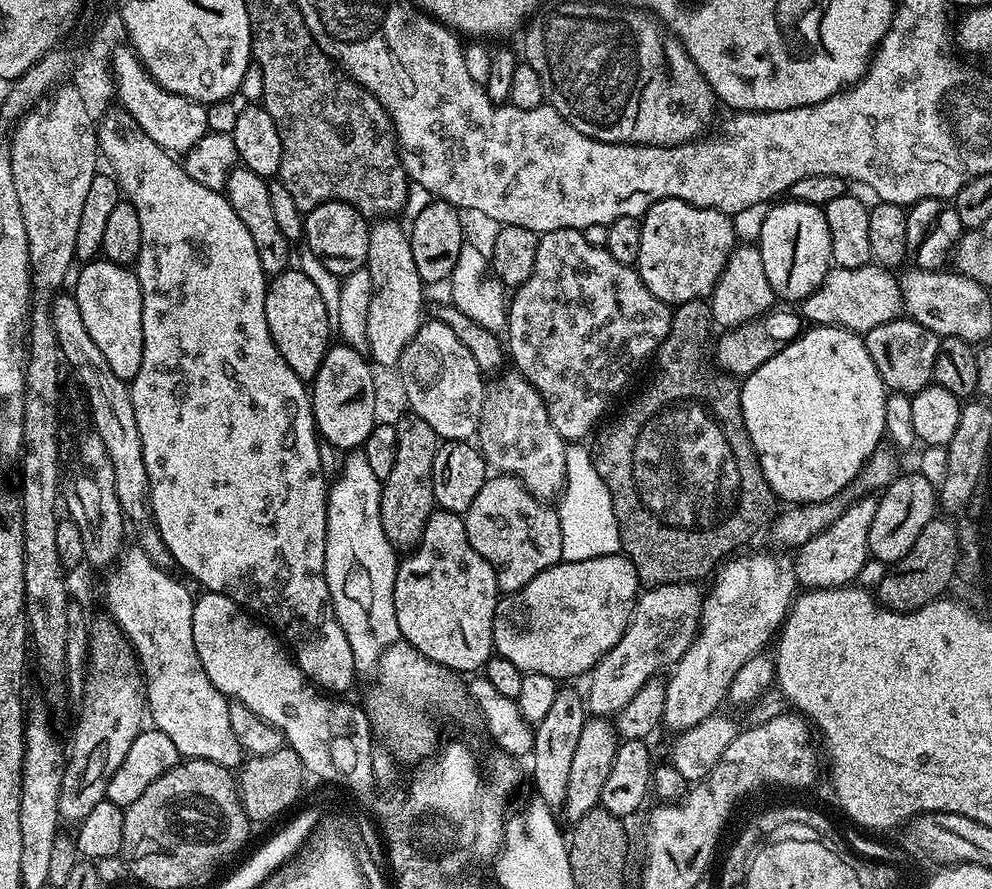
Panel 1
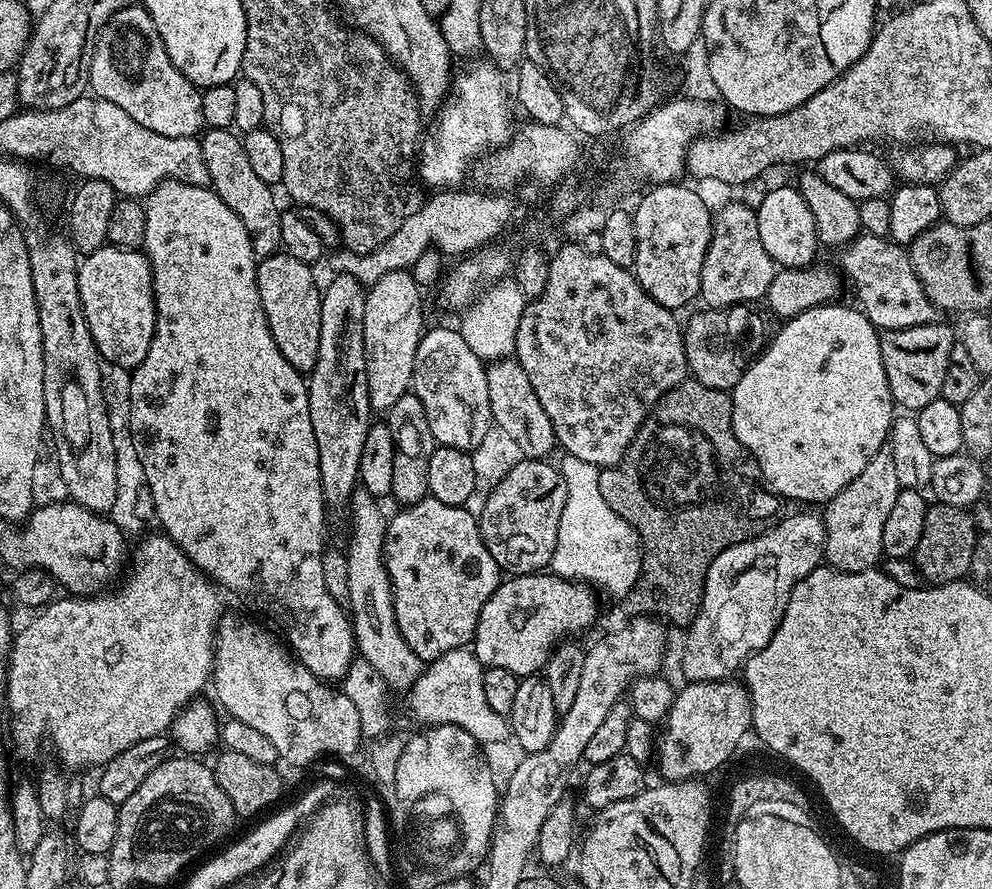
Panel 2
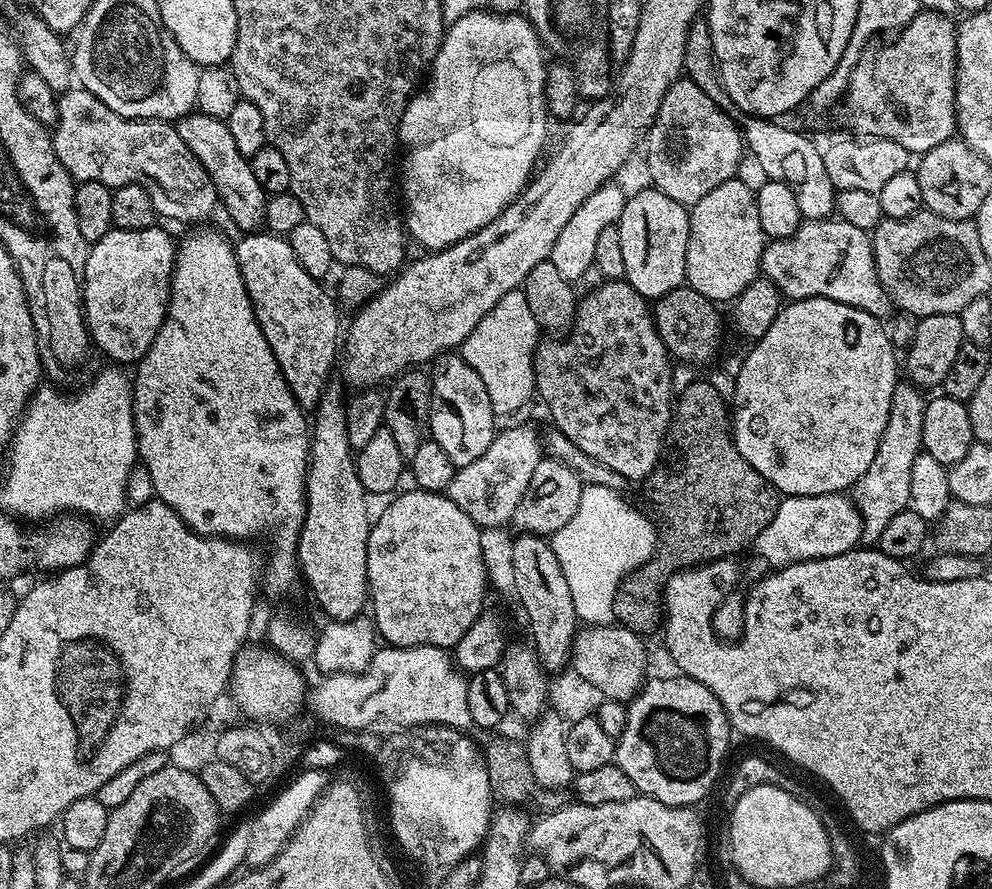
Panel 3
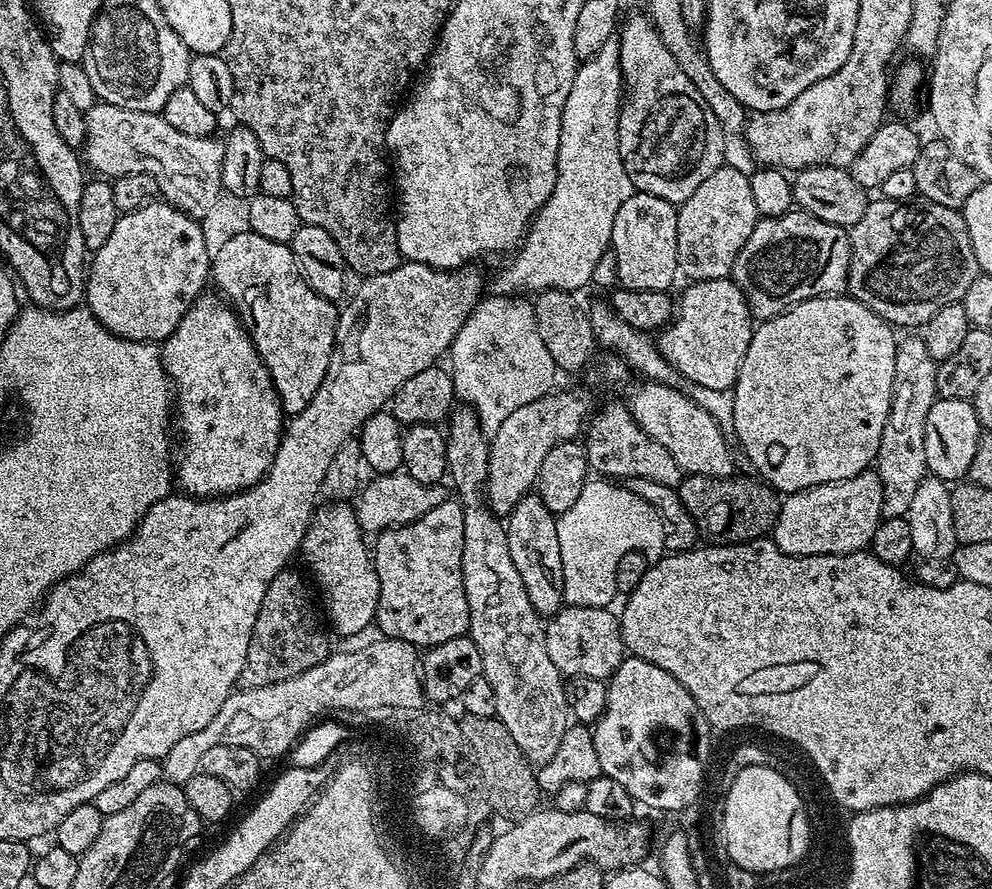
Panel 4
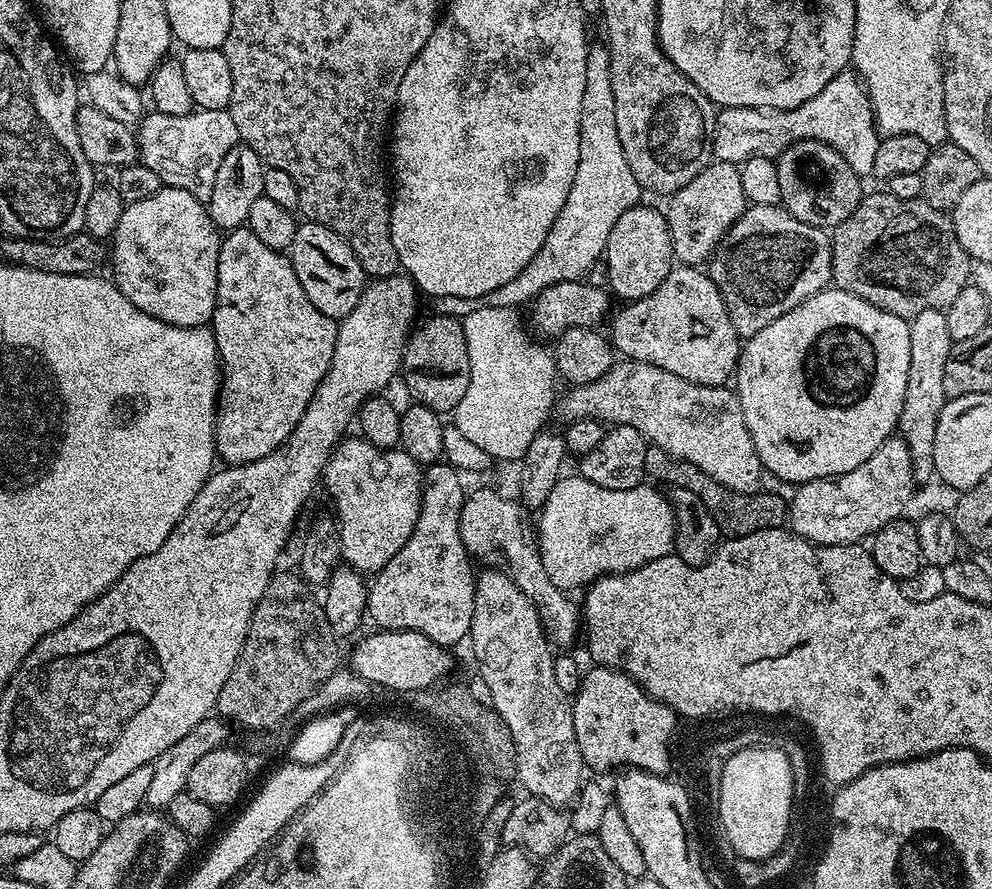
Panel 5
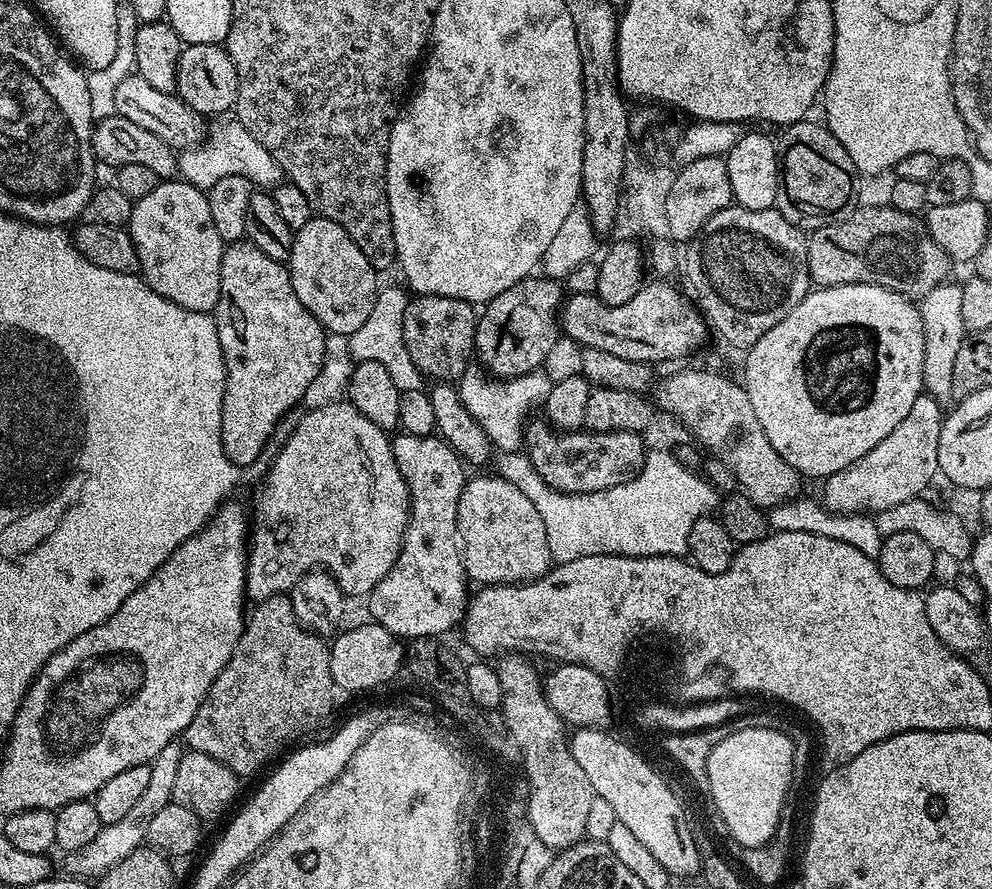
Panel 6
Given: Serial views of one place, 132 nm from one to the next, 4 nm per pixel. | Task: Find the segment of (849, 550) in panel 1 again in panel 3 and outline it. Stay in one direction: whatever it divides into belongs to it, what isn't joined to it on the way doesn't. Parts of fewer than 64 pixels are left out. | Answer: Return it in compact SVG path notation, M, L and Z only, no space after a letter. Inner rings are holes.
M911 382L897 383L890 402L890 414L886 418L886 430L882 430L878 450L870 466L866 466L866 474L862 474L850 489L850 499L860 514L860 539L865 545L875 545L882 530L886 530L886 522L890 522L894 514L909 507L910 466L914 466L914 458L922 450L925 403L925 393L917 385Z

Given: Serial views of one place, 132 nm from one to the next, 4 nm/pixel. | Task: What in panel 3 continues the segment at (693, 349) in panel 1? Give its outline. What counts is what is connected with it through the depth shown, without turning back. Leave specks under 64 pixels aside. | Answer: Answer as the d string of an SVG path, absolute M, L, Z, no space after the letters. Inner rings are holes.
M696 378L692 384L678 392L674 404L674 419L670 425L670 444L676 456L665 455L642 487L650 503L656 507L658 521L658 543L652 557L643 568L632 573L620 583L614 598L616 620L631 632L647 634L657 631L662 620L662 589L675 572L695 568L697 564L708 564L712 560L735 557L744 547L755 545L758 534L770 526L778 510L781 497L746 458L736 449L730 431L730 408L719 396L709 379Z

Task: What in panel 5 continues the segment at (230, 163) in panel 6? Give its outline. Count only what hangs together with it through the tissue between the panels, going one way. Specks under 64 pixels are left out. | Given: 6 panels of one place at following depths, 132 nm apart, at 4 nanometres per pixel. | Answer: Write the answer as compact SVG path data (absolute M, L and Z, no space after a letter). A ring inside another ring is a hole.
M202 108L187 116L171 116L152 110L138 125L139 159L150 166L167 187L181 188L205 202L214 190L214 178L218 178L222 158L230 154L239 140L234 118L226 110Z

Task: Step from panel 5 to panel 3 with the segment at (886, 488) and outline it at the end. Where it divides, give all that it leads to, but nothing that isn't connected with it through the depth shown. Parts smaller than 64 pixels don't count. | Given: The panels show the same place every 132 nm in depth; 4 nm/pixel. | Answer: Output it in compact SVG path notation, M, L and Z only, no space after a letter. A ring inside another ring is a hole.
M835 492L825 496L784 496L770 526L766 526L762 534L758 534L754 551L769 564L767 566L769 569L775 570L803 560L817 560L834 554L850 552L860 543L860 514L847 495Z

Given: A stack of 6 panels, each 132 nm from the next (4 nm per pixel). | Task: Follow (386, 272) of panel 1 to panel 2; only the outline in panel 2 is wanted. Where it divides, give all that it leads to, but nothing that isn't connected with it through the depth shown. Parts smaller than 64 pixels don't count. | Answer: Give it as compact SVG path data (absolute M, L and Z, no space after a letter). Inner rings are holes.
M411 271L382 274L378 282L367 289L365 320L362 326L365 338L366 382L369 406L373 413L387 414L412 387L414 354L420 337L426 331L424 312L420 309L422 288L416 284Z

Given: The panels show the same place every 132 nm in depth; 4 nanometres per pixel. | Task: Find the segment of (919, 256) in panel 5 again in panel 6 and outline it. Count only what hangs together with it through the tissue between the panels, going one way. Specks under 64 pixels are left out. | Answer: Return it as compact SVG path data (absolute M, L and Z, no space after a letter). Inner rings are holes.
M890 206L857 207L848 217L807 233L808 279L816 288L839 284L873 284L894 290L916 302L949 279L948 255L934 242L925 221Z

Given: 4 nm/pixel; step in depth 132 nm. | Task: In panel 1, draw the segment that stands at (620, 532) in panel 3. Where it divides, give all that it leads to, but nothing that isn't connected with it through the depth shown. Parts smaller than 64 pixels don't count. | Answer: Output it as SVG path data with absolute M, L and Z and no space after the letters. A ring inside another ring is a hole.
M572 442L564 449L566 454L566 476L559 493L558 511L562 526L562 557L570 563L579 560L614 555L621 551L620 527L614 514L614 502L606 482L596 469L593 453L584 449L580 442Z

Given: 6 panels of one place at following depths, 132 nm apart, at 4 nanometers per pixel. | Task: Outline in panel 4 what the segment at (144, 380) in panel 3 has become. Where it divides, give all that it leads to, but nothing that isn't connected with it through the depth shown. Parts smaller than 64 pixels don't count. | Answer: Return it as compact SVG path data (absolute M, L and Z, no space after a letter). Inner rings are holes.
M201 294L199 298L192 304L190 310L182 318L182 322L178 322L178 326L174 330L174 334L170 334L162 341L160 348L160 357L164 363L164 369L169 380L174 385L174 420L180 423L180 444L178 440L178 463L174 468L174 476L178 481L178 488L181 493L197 498L215 498L218 496L230 496L234 492L244 492L250 486L254 486L260 480L267 476L272 463L276 457L276 451L280 448L280 437L282 429L286 424L286 413L280 407L280 395L276 393L274 382L270 378L270 374L266 370L266 366L262 362L262 358L258 354L258 350L254 346L254 342L248 336L248 331L244 329L237 316L235 308L224 299L223 295L208 296L209 294Z

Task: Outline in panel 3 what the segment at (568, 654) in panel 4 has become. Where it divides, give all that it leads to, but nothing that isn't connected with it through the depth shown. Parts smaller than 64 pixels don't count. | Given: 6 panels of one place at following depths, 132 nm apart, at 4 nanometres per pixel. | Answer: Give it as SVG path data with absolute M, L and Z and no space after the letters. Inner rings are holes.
M615 623L584 626L572 643L571 671L577 672L602 692L605 700L630 701L644 686L644 644L641 633Z

